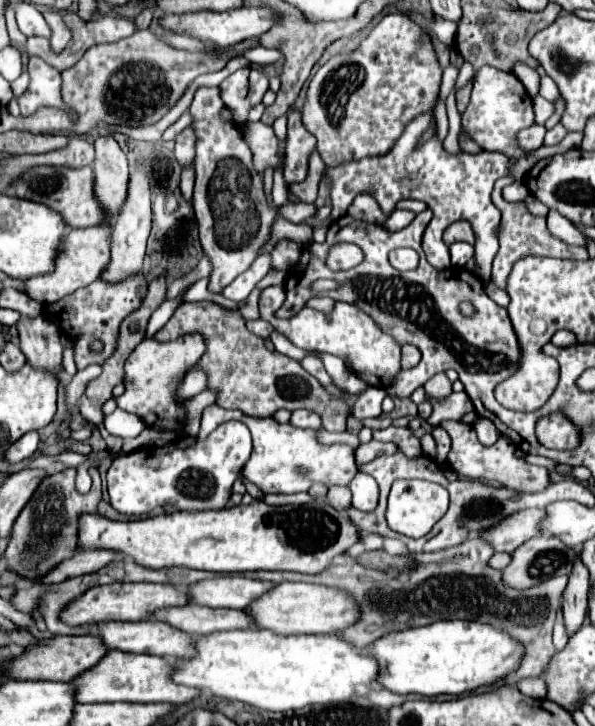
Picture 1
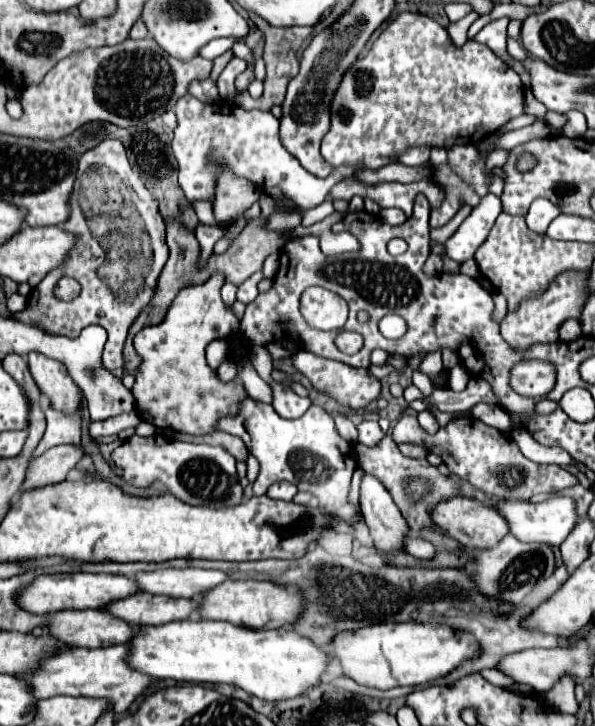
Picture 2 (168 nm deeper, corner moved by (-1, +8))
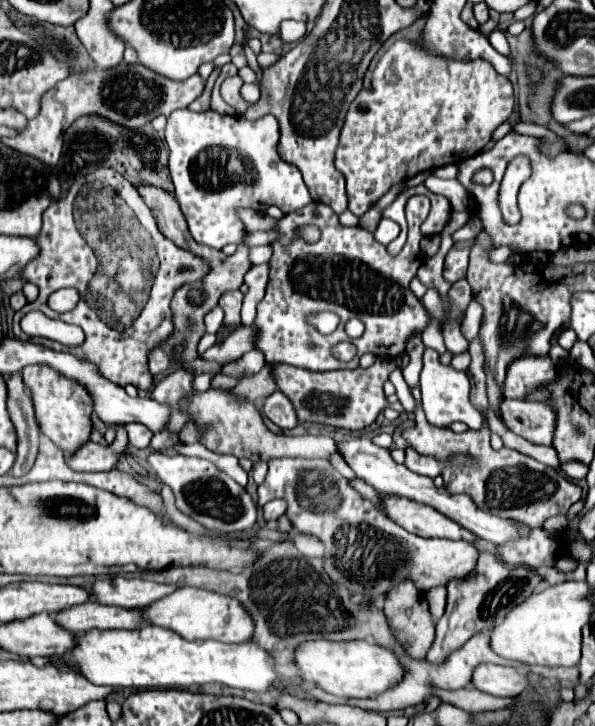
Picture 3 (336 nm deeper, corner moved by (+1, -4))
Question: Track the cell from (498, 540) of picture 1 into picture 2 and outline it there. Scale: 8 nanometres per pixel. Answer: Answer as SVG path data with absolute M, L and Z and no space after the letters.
M459 496L435 504L431 508L431 520L439 528L443 528L447 534L451 534L465 548L491 548L509 532L505 520L501 518L497 510L493 510L491 506L485 506L479 500L469 500Z

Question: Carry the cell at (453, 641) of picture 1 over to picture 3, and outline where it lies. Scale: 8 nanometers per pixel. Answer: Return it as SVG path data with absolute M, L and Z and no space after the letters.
M315 640L301 644L301 648L297 648L297 668L307 682L315 682L325 692L345 698L375 698L395 688L405 676L405 668L393 650L365 640Z

